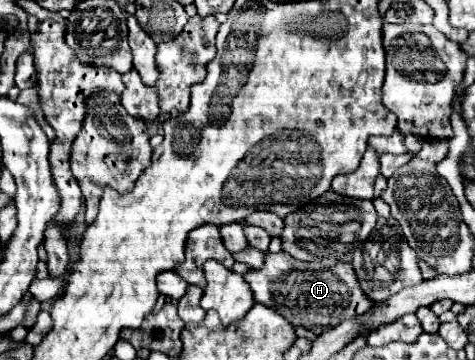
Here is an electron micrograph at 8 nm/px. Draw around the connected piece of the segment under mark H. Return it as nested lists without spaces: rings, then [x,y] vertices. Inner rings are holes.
[[[285,252],[265,254],[265,266],[257,270],[247,270],[243,274],[253,290],[253,300],[257,304],[277,310],[289,324],[301,326],[313,334],[321,334],[343,320],[365,314],[373,302],[361,292],[357,276],[351,264],[337,264],[333,268],[321,268],[321,264],[301,262]]]

